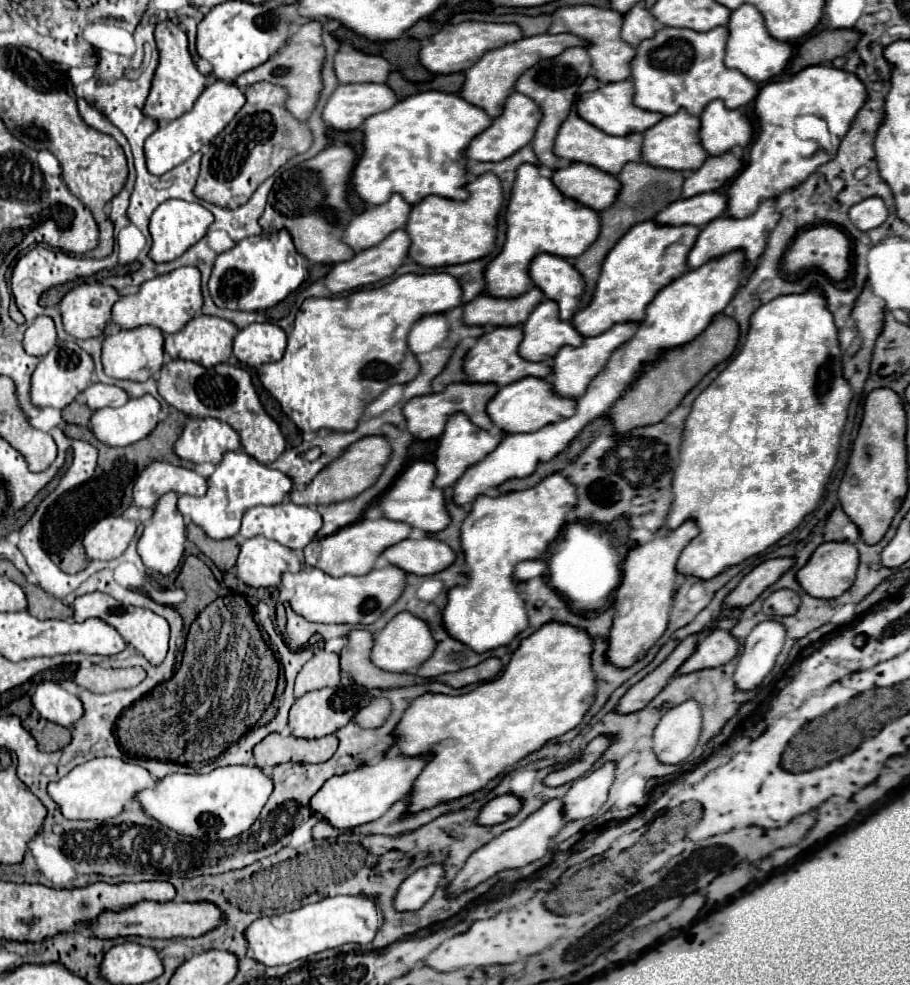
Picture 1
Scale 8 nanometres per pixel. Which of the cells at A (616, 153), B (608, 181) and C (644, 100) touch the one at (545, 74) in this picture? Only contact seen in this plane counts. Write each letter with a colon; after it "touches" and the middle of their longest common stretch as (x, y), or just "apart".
A: touches (556, 136)
B: touches (559, 167)
C: apart

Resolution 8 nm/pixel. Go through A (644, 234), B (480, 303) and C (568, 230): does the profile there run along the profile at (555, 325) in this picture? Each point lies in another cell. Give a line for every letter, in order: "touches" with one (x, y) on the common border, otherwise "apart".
A: touches (576, 329)
B: touches (532, 311)
C: apart

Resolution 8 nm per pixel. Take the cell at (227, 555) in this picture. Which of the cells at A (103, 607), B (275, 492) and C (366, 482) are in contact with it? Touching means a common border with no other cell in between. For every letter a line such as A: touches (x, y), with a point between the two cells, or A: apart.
A: apart
B: touches (206, 534)
C: apart

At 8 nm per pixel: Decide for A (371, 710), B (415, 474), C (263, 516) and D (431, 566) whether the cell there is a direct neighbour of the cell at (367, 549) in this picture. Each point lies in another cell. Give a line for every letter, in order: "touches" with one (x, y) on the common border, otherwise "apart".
A: apart
B: touches (398, 520)
C: touches (308, 543)
D: touches (394, 543)

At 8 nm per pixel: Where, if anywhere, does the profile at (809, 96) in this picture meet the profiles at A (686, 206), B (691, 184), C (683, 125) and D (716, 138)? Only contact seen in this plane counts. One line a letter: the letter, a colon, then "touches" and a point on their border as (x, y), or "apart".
A: touches (727, 204)
B: touches (738, 172)
C: apart
D: touches (754, 137)

